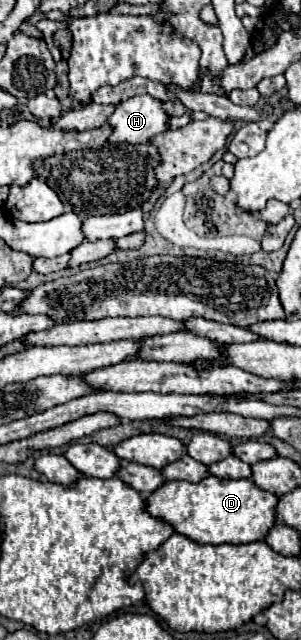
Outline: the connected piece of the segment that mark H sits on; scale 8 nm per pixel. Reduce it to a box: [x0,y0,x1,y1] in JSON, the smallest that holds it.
[108,96,168,144]

